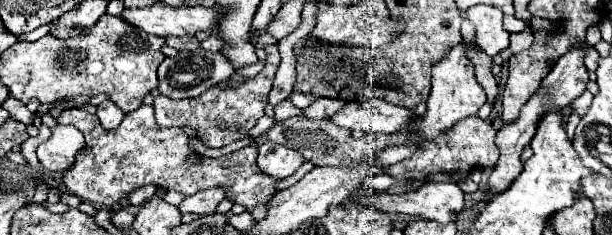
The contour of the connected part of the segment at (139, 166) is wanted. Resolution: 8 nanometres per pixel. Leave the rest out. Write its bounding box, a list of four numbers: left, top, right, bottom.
[58,104,278,212]

